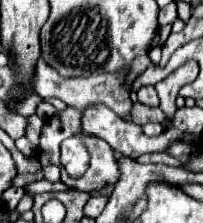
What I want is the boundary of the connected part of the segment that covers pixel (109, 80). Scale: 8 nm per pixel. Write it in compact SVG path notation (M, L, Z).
M41 57L37 61L35 73L33 73L33 83L31 83L33 91L41 97L41 99L51 99L57 97L61 101L65 101L69 107L75 107L79 111L83 111L89 105L95 103L103 103L109 109L113 109L115 113L119 113L121 119L129 119L129 111L133 107L131 99L129 99L129 89L125 89L123 85L123 73L99 73L99 75L91 75L91 77L73 77L73 79L65 79L59 73L55 73L55 69L51 69L51 65L47 65Z

